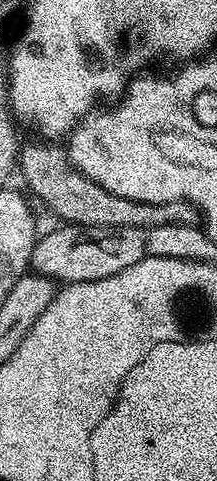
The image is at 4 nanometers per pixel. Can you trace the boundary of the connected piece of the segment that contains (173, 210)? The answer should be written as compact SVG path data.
M35 139L32 145L24 144L19 150L17 169L23 172L23 181L31 188L30 196L40 197L63 223L89 227L165 227L165 223L193 225L201 217L199 210L188 201L174 201L168 205L141 203L105 191L105 187L93 183L72 166L64 146L59 143Z

